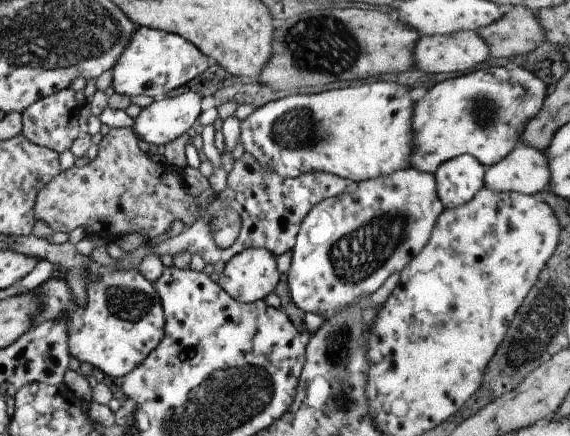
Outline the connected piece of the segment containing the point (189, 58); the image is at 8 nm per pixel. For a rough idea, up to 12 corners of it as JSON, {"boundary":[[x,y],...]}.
{"boundary":[[138,27],[113,66],[122,96],[167,97],[205,72],[185,38]]}

